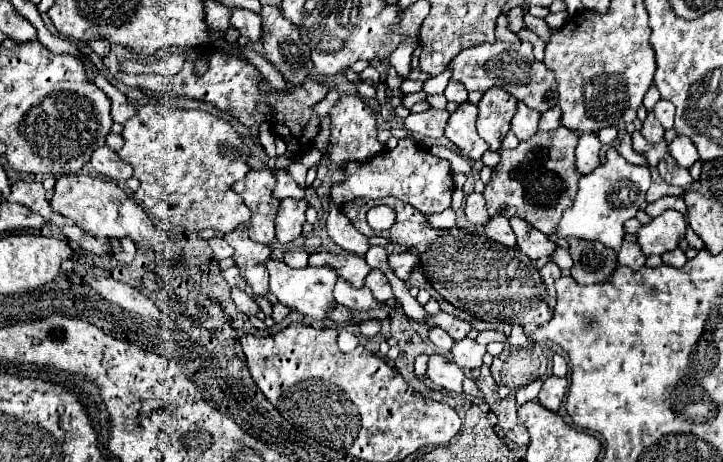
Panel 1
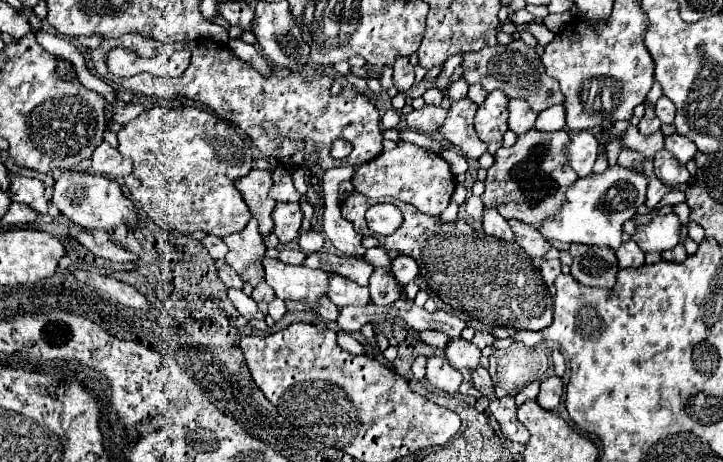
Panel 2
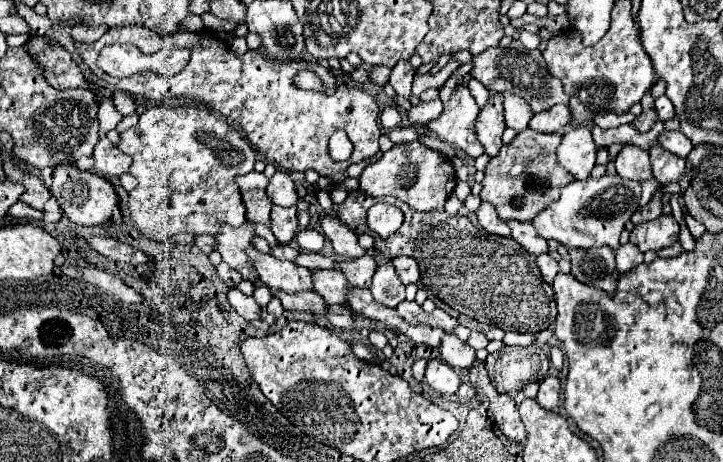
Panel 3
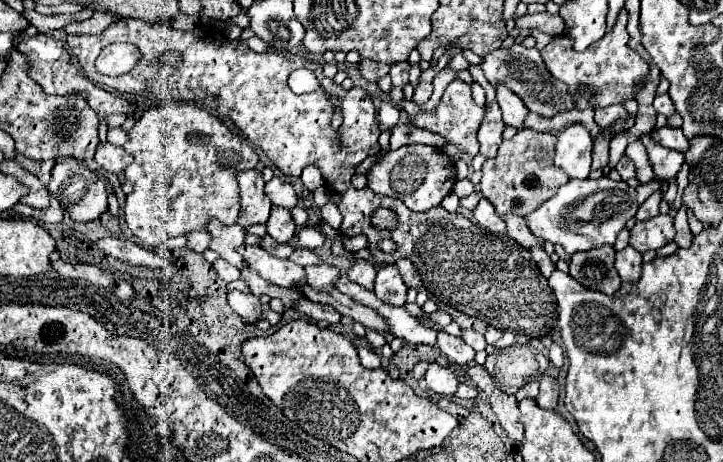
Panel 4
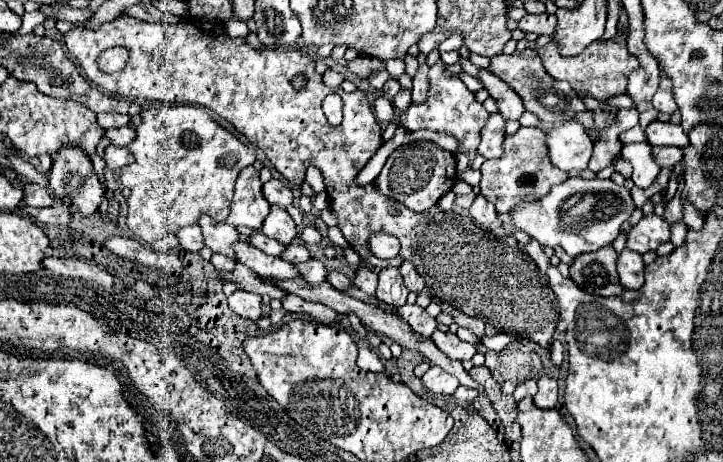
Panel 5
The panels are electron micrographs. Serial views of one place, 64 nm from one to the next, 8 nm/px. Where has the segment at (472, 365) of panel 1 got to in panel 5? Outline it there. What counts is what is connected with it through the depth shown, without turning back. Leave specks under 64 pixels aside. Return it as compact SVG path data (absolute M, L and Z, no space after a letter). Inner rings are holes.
M434 330L432 334L432 342L452 360L470 360L474 354L476 354L476 348L468 342L462 342L456 334L452 332L440 332L440 330Z

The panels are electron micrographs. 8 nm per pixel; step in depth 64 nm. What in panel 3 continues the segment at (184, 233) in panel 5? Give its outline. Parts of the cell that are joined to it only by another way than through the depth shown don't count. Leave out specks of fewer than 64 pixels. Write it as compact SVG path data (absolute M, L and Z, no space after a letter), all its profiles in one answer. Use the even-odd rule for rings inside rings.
M202 234L202 236L196 236L196 238L194 238L194 244L196 244L204 254L210 254L210 252L214 250L214 246L216 246L216 240L214 240L214 236L210 236L210 234Z

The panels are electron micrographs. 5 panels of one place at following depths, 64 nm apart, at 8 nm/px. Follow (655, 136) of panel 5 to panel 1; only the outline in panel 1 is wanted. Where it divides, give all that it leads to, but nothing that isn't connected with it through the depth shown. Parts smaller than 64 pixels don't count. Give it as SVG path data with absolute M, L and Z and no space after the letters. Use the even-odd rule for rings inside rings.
M676 136L670 142L668 150L674 156L674 160L678 162L678 166L682 166L682 168L690 168L696 160L700 160L700 156L696 154L696 146L692 146L690 138L684 138L684 136Z

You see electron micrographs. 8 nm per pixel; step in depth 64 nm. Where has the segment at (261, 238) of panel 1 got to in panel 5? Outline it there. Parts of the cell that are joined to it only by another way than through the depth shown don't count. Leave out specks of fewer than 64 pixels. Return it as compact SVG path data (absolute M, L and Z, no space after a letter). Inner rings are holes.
M254 166L244 168L236 180L234 198L226 222L232 226L248 226L252 230L258 230L268 216L268 210L270 204L262 196L258 170Z

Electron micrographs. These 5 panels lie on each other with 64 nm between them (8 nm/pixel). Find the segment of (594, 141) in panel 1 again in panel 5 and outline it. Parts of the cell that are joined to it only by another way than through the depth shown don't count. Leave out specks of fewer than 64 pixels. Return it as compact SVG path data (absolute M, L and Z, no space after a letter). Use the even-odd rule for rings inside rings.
M566 122L546 130L546 146L550 162L556 168L564 172L572 168L588 168L588 160L592 156L592 140L580 122Z

